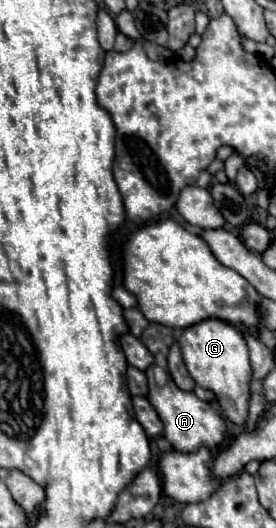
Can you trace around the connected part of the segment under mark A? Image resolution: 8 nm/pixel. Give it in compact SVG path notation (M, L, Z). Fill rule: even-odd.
M147 368L145 374L147 374L147 380L149 380L147 400L157 410L157 414L163 422L163 434L173 444L175 450L193 452L199 446L207 446L207 448L213 450L213 448L219 448L225 442L227 430L225 430L225 424L223 424L223 418L209 402L199 400L193 392L183 392L181 388L175 386L175 382L171 378L167 380L165 386L159 386L153 378L153 368Z

